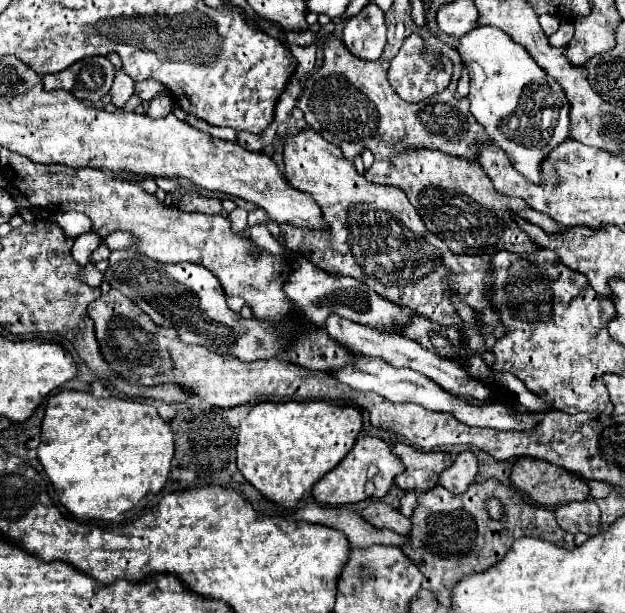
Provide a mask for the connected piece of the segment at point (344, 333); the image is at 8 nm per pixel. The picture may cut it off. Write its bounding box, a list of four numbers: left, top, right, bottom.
[324,316,492,402]

